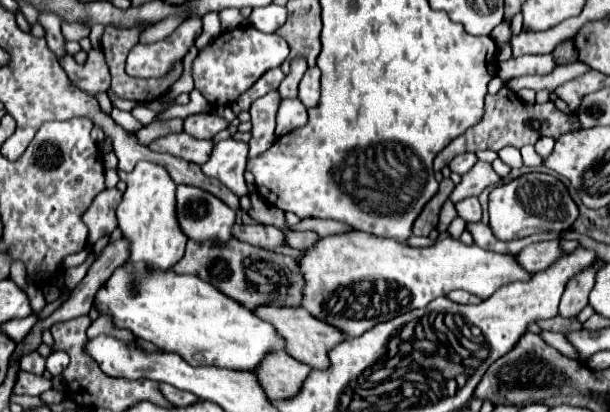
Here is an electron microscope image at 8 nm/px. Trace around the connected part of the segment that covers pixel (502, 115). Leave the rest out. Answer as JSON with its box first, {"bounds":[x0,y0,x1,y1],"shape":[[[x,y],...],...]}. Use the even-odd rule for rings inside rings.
{"bounds":[434,85,580,171],"shape":[[[506,85],[496,93],[496,95],[488,95],[486,97],[486,113],[482,117],[482,121],[474,127],[470,127],[464,135],[456,137],[448,147],[444,147],[436,159],[434,159],[434,171],[442,171],[450,159],[454,159],[460,153],[466,151],[480,151],[480,149],[492,149],[492,151],[500,151],[502,147],[524,147],[524,145],[534,145],[540,137],[554,137],[558,139],[560,135],[568,133],[568,131],[576,131],[580,129],[576,117],[568,117],[564,115],[560,109],[556,109],[556,105],[552,101],[546,103],[536,103],[536,105],[524,105]]]}

